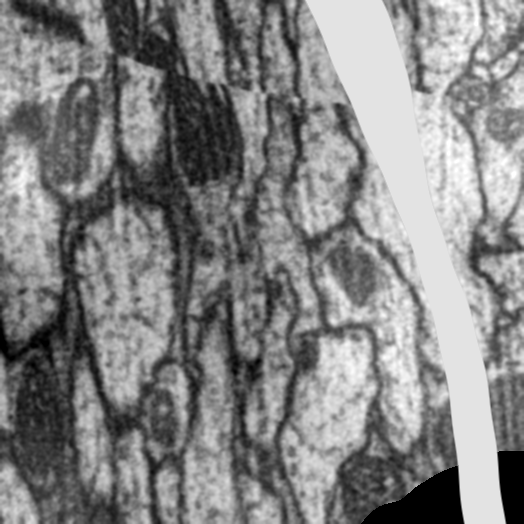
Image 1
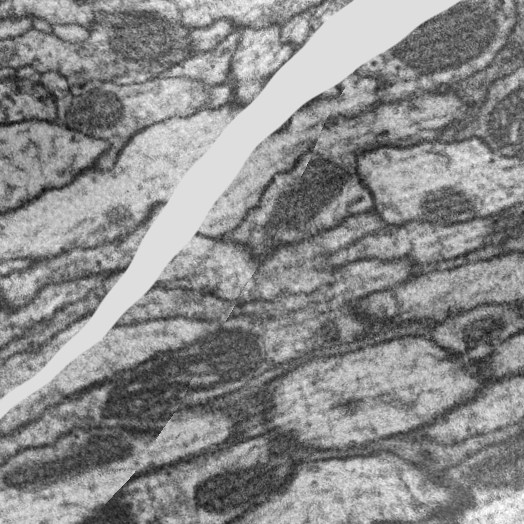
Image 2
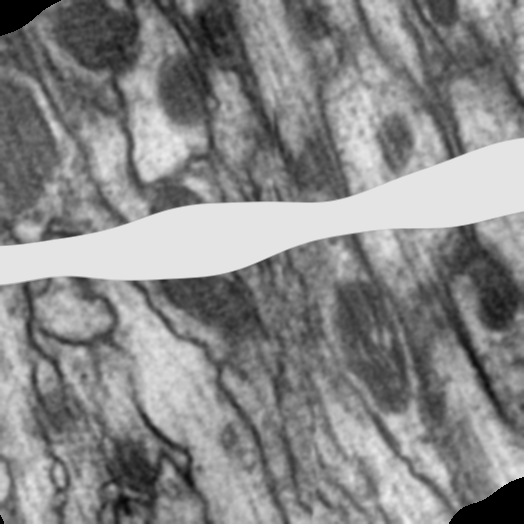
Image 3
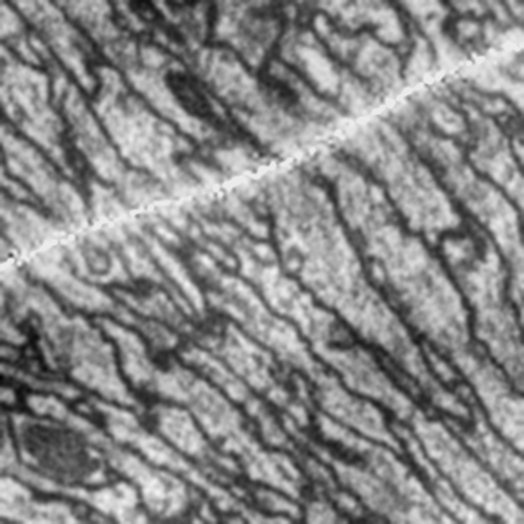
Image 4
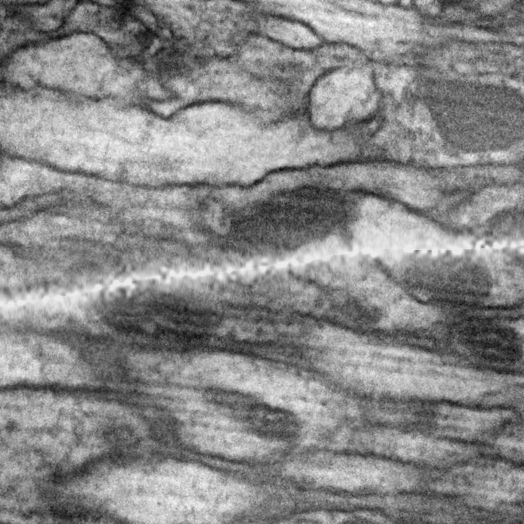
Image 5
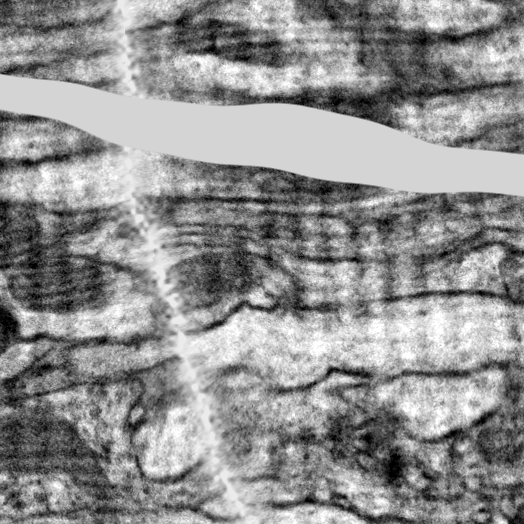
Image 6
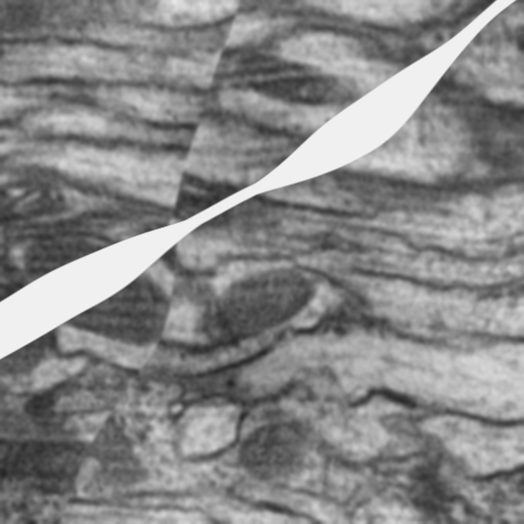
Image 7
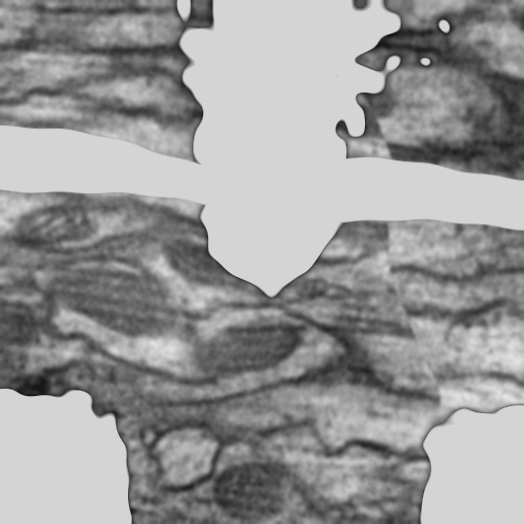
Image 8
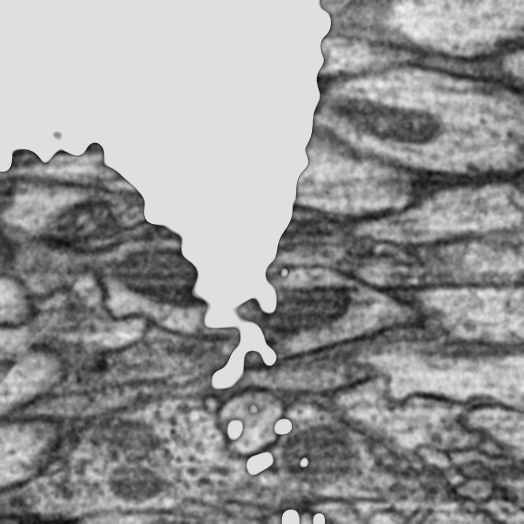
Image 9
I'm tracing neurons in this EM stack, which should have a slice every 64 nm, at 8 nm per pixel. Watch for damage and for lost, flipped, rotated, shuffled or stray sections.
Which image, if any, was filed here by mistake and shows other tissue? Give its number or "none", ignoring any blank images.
4

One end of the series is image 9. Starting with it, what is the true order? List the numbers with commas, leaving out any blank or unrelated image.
9, 8, 7, 6, 5, 3, 2, 1

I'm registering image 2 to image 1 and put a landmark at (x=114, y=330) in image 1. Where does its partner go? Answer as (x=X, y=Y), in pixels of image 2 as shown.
(x=424, y=395)

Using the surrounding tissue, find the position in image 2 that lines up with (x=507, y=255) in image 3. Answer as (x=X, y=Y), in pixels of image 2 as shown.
(x=272, y=500)

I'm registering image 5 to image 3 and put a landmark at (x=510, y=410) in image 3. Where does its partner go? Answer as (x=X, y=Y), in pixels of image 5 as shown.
(x=22, y=396)

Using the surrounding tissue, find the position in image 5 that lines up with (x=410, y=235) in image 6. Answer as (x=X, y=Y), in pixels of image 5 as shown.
(x=64, y=240)

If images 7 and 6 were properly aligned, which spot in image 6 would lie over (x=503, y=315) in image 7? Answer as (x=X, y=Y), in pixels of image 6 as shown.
(x=452, y=272)

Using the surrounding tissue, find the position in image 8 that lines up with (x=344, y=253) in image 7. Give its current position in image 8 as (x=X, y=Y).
(x=331, y=299)

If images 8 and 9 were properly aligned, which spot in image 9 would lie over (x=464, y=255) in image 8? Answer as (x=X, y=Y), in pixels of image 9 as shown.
(x=518, y=222)

